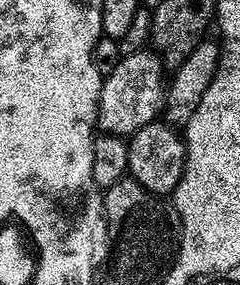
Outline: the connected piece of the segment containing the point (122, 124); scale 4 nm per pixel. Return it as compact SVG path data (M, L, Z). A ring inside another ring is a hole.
M147 47L135 53L122 53L116 67L112 67L112 71L103 76L102 90L98 100L97 128L103 133L114 133L117 137L129 138L130 134L140 127L155 121L163 112L166 100L166 85L164 84L164 77L162 81L162 72L164 72L162 58L153 48Z

